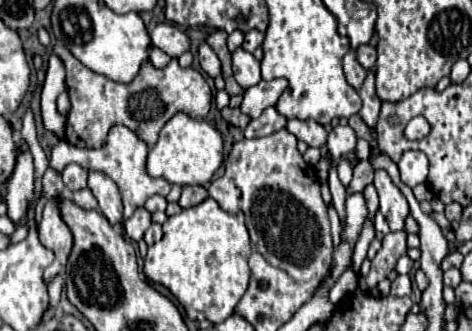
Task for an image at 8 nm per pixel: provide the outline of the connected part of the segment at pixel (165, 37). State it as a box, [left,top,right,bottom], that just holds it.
[150,23,190,57]

